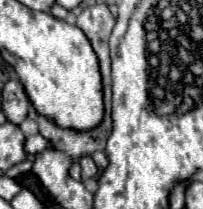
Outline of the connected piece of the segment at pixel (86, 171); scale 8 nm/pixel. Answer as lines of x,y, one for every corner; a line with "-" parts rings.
82,157
82,159
80,159
80,167
82,167
82,179
84,179
84,181
98,175
98,169
96,169
92,157

